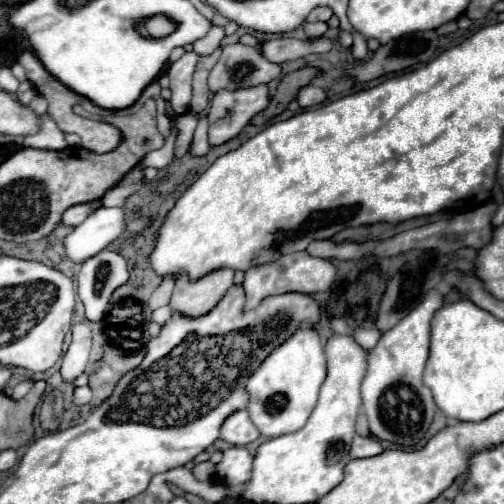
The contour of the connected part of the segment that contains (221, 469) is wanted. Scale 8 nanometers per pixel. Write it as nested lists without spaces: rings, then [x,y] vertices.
[[[229,447],[227,451],[223,451],[223,459],[215,465],[215,469],[217,475],[225,479],[223,485],[227,489],[233,489],[249,481],[251,463],[253,463],[253,455],[245,447]]]

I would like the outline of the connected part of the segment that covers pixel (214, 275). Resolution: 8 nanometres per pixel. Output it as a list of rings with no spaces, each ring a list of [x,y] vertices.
[[[215,269],[201,279],[189,279],[189,275],[181,275],[175,281],[173,297],[169,301],[171,311],[187,313],[191,317],[207,313],[215,303],[223,297],[223,293],[233,285],[233,269]]]

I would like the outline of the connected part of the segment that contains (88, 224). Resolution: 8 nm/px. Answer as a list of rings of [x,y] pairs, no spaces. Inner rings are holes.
[[[101,207],[93,211],[83,223],[73,227],[63,239],[65,255],[73,263],[83,263],[87,257],[103,251],[125,229],[125,211],[119,207]]]

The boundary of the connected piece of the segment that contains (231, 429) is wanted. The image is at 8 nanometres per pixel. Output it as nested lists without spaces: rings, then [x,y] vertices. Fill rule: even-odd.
[[[245,409],[231,413],[231,417],[227,417],[221,429],[221,439],[227,441],[229,445],[247,445],[259,439],[259,435],[261,435],[259,429],[253,425]]]

